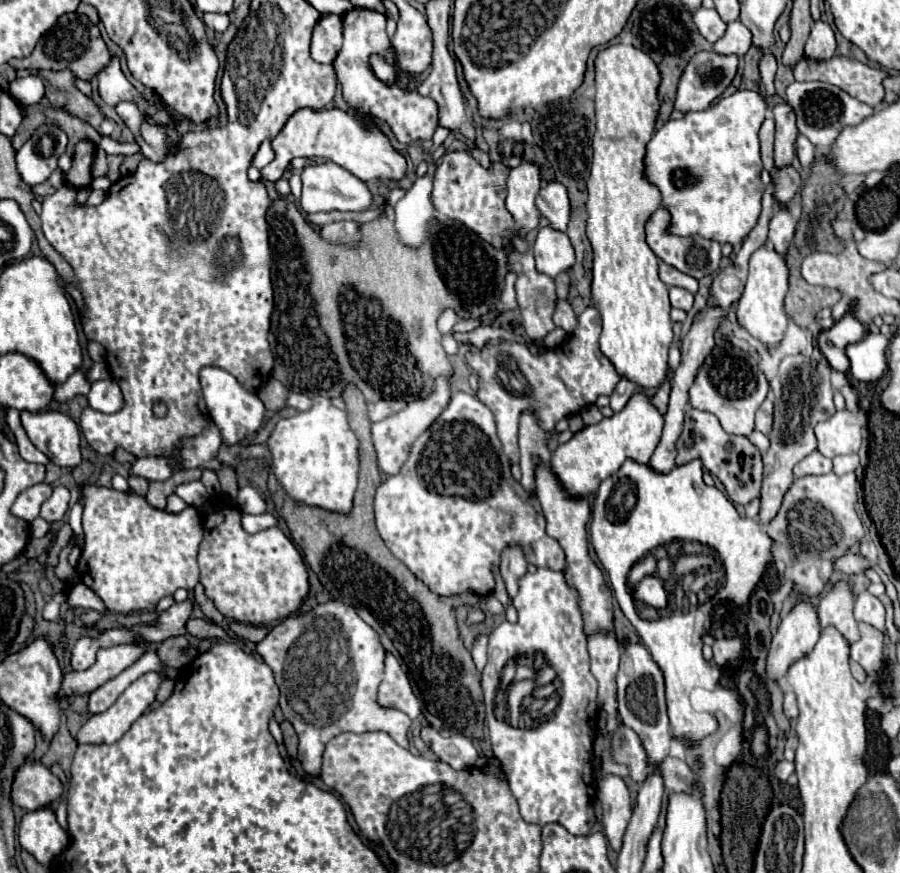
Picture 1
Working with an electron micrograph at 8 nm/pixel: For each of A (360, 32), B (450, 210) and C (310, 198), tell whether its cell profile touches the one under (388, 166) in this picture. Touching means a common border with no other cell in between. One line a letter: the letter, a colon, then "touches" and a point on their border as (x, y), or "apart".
A: touches (362, 114)
B: apart
C: touches (346, 169)

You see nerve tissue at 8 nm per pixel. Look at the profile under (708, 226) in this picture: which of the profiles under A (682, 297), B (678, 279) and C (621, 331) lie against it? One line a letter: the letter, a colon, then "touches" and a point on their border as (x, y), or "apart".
A: apart
B: apart
C: touches (643, 173)

